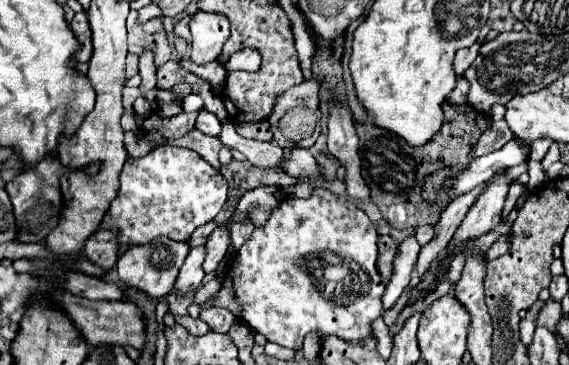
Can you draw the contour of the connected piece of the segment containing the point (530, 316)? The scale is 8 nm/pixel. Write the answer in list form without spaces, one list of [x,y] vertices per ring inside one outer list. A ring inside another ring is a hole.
[[[538,300],[530,310],[528,310],[528,314],[526,314],[526,318],[524,320],[520,320],[520,340],[524,342],[524,346],[528,346],[530,342],[532,342],[532,334],[534,334],[534,320],[536,320],[536,314],[538,314],[538,310],[542,308],[542,300]]]

